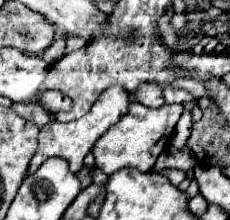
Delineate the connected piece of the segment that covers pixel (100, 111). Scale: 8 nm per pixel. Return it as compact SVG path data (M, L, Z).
M111 86L107 88L99 100L93 104L93 108L81 116L79 120L71 120L71 122L57 122L57 120L51 120L47 126L41 128L39 132L39 146L37 146L37 152L31 160L31 166L29 166L29 172L35 172L35 168L39 168L39 164L43 164L47 158L51 156L61 156L69 162L69 168L71 172L79 172L83 168L83 158L87 156L87 152L95 146L95 142L111 128L115 126L127 112L129 112L129 104L131 104L131 94L121 88L121 86Z

